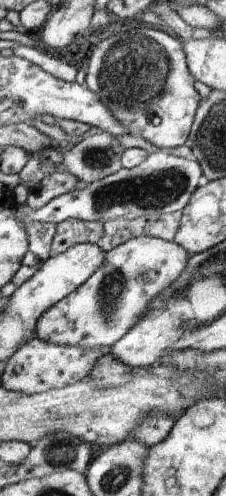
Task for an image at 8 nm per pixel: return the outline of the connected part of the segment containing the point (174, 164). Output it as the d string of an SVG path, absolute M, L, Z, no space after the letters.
M159 149L152 152L139 166L132 169L124 167L119 172L91 183L81 190L51 200L44 208L21 209L19 219L27 228L30 222L52 222L58 225L68 218L108 222L118 218L134 220L140 217L175 213L183 211L190 204L194 192L200 187L202 175L204 175L203 169L197 161L178 158L174 154L168 154L164 149Z

